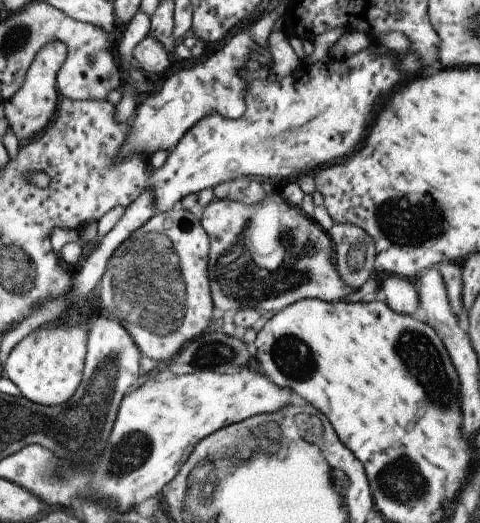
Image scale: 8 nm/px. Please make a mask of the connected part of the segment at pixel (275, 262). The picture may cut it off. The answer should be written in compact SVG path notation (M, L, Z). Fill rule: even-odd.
M280 192L268 194L266 200L244 206L240 202L228 200L212 200L202 212L202 226L206 226L206 234L210 234L210 264L212 264L212 286L214 286L214 306L222 312L226 310L244 310L258 308L262 314L266 312L282 312L290 304L298 300L340 300L354 290L344 284L334 266L334 246L328 236L316 222L304 216L298 208L290 206Z

